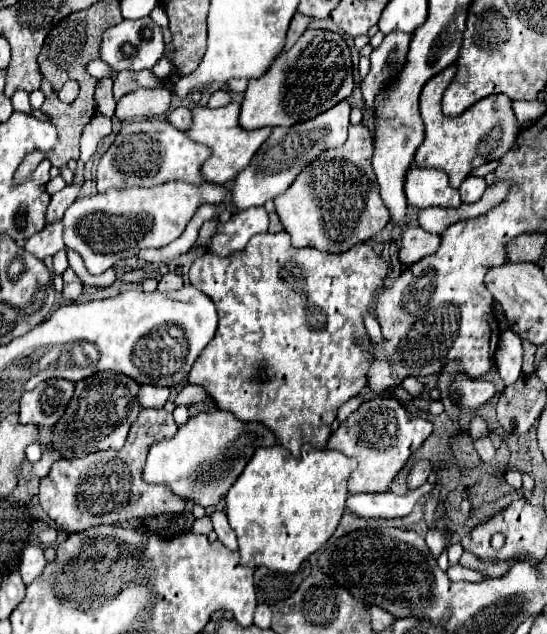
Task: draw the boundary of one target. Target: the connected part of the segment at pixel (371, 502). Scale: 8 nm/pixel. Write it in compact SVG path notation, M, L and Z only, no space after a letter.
M425 482L421 488L405 496L397 496L393 492L353 494L347 498L347 508L365 518L401 518L407 516L413 506L421 500L421 496L425 496L433 486L435 484Z

